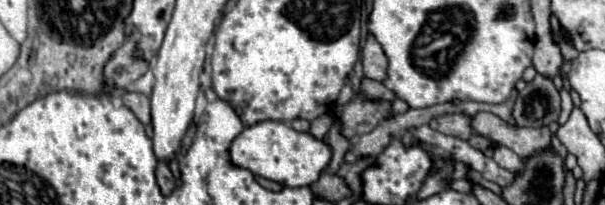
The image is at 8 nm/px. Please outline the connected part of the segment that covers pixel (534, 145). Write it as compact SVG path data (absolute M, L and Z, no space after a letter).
M477 113L473 117L473 129L479 135L493 139L495 143L509 147L521 159L527 159L527 155L539 155L539 151L551 149L551 131L547 127L529 129L529 127L509 125L493 113Z

